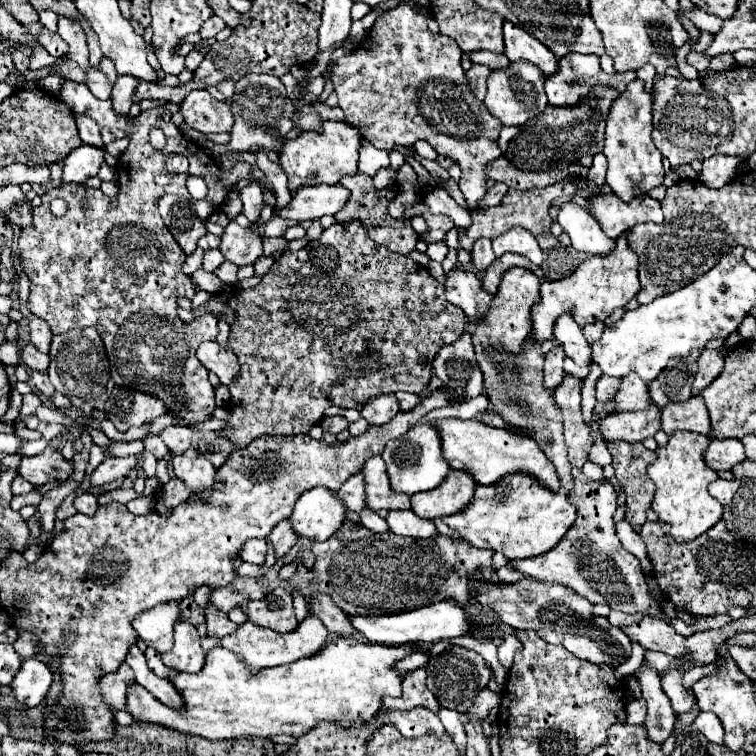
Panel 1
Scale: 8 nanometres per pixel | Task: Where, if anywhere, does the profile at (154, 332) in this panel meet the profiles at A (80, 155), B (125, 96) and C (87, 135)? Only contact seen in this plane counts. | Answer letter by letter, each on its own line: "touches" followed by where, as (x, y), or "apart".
A: touches (72, 182)
B: touches (114, 109)
C: touches (89, 116)

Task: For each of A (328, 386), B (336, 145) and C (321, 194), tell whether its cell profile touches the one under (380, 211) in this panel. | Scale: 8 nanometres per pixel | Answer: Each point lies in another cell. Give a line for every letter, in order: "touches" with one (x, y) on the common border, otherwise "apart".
A: touches (372, 238)
B: touches (347, 175)
C: touches (348, 198)

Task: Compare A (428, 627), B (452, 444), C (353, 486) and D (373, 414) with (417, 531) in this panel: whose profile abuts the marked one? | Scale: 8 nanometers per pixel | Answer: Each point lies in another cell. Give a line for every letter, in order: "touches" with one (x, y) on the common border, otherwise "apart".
A: apart
B: apart
C: apart
D: apart

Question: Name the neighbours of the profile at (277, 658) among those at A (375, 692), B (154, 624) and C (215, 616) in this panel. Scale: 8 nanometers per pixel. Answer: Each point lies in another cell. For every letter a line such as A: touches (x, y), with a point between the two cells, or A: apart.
A: touches (269, 667)
B: apart
C: touches (230, 633)

